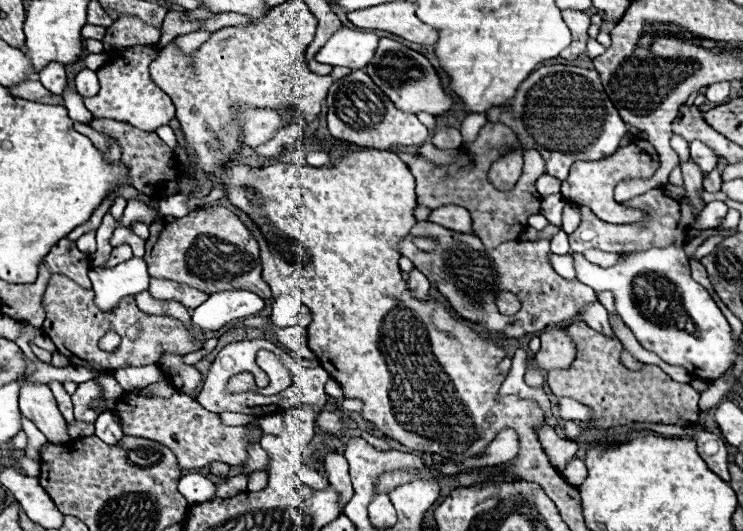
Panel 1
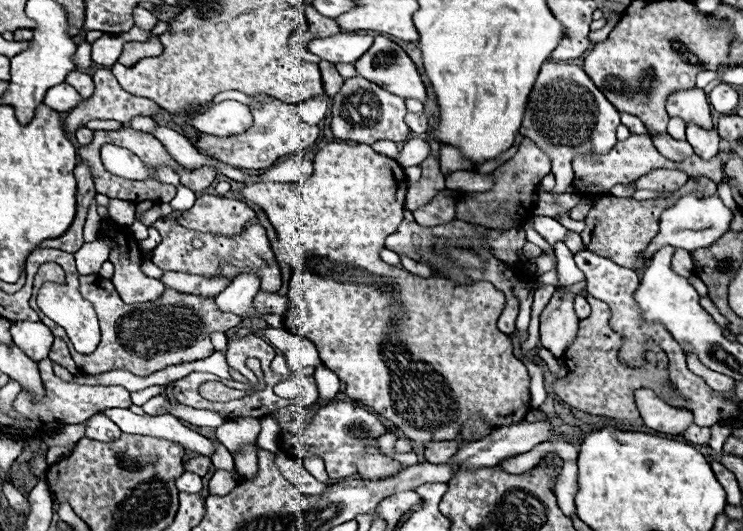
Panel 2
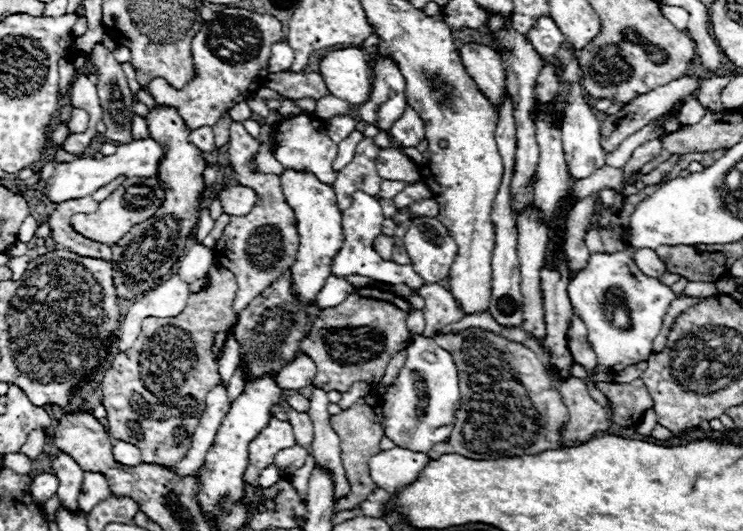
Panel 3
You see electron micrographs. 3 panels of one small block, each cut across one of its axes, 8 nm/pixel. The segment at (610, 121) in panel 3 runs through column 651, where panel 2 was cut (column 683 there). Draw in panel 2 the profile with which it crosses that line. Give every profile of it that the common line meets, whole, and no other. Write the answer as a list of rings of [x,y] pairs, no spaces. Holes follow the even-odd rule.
[[[690,88],[686,92],[674,92],[668,98],[666,110],[672,118],[682,118],[686,124],[698,124],[700,128],[712,130],[712,116],[710,116],[710,104],[706,100],[704,90]]]

